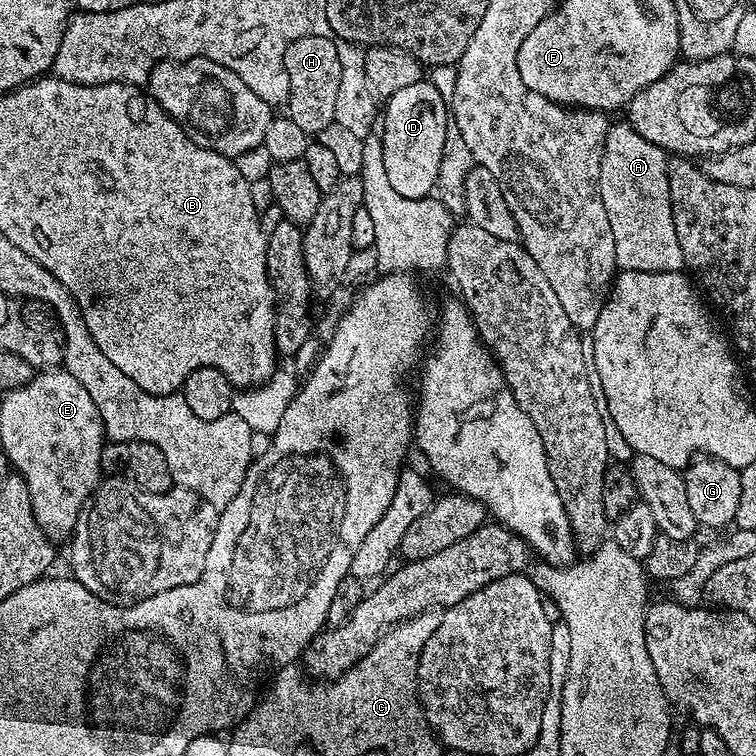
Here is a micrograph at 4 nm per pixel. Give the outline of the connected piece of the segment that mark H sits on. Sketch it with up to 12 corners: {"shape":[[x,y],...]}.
{"shape":[[337,41],[284,51],[286,115],[310,134],[338,120]]}

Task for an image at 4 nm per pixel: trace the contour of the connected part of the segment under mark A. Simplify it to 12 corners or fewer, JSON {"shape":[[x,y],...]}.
{"shape":[[613,123],[600,197],[619,263],[679,272],[664,149]]}

